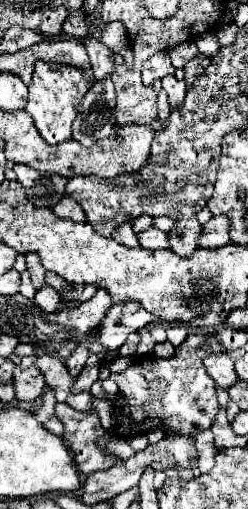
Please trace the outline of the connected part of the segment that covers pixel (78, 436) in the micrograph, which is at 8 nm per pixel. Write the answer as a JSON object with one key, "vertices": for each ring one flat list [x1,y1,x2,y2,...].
{"vertices":[[56,404,56,416,66,428,66,438,72,442,74,458,82,474,88,476,96,470,106,470,116,464,116,458,104,454,96,446,96,438,105,434,96,411,76,412,68,408,68,404]]}

